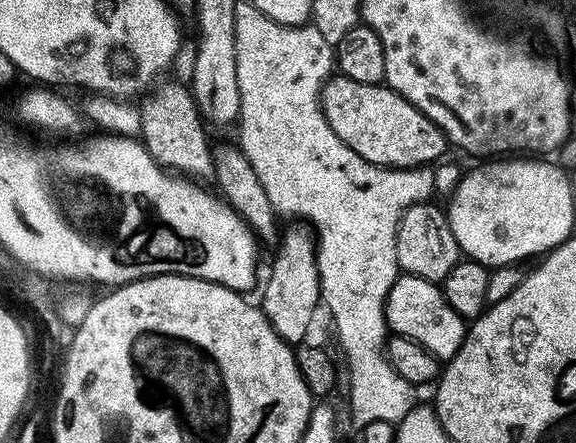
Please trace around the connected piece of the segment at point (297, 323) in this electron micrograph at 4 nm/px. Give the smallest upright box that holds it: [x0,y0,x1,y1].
[260,220,322,344]

